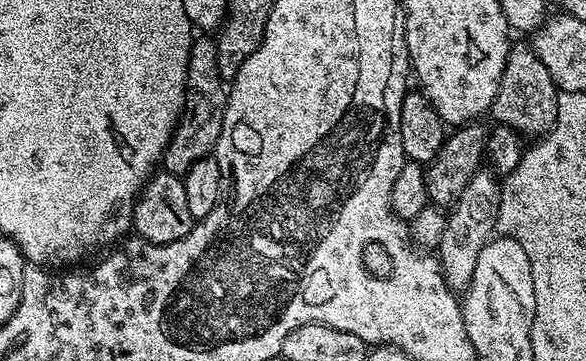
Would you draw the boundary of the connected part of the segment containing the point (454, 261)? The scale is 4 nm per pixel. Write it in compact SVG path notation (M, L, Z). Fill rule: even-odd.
M480 170L464 186L464 194L449 209L444 234L440 238L436 255L442 265L442 273L448 286L455 293L465 293L472 282L472 270L476 270L476 258L484 250L484 246L495 235L498 227L498 207L502 202L500 180L493 171Z

